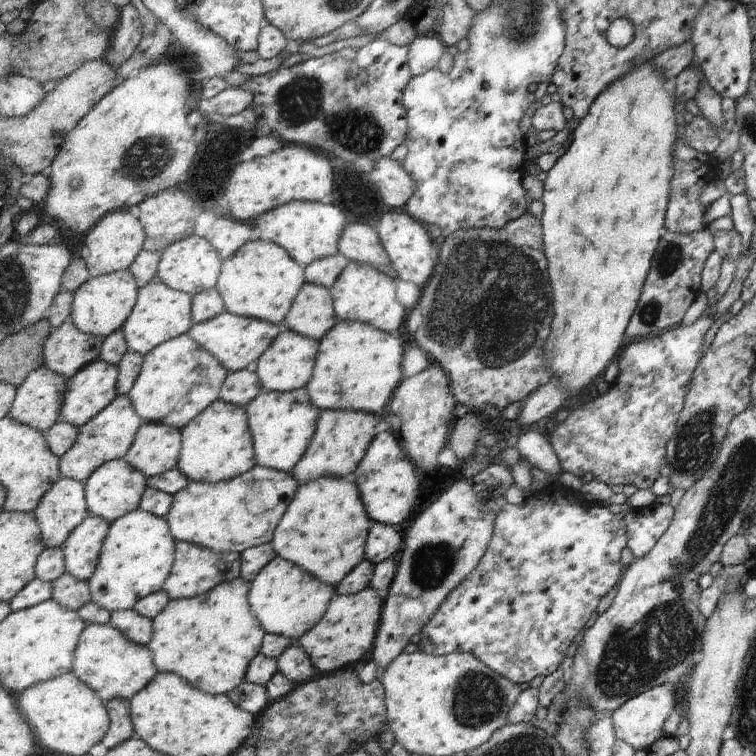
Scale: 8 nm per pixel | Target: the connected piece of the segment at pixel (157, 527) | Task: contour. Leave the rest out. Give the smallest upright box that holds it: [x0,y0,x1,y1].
[89,509,176,614]

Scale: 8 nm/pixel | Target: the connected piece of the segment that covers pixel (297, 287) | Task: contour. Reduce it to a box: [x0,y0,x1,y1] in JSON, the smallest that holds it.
[216,239,306,325]

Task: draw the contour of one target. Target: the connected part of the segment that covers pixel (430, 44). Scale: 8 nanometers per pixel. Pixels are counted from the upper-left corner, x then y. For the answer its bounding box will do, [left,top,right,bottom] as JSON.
[410,35,447,77]

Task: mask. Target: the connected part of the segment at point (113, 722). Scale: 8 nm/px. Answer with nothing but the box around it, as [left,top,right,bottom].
[102,699,136,751]

